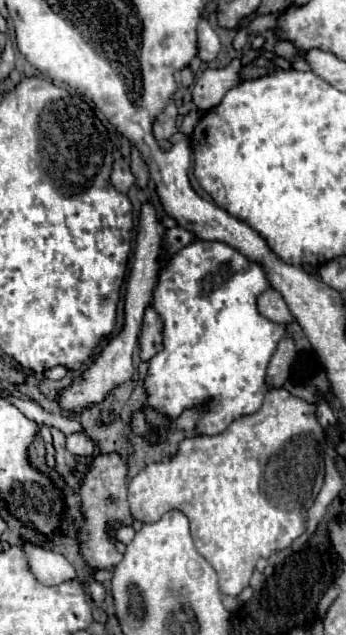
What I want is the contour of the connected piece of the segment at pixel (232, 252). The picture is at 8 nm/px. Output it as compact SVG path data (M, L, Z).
M195 239L177 251L161 271L153 293L153 307L165 321L165 345L163 351L149 361L149 373L145 379L147 405L177 419L185 409L207 403L209 411L197 423L201 435L223 433L235 419L255 413L269 391L265 385L269 359L287 333L287 325L265 319L257 309L257 297L269 287L271 283L263 267L251 263L251 259L225 243Z

